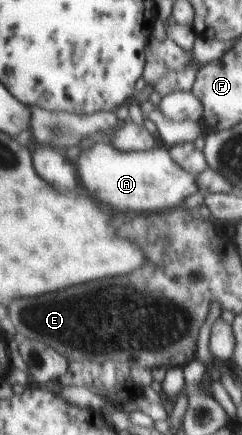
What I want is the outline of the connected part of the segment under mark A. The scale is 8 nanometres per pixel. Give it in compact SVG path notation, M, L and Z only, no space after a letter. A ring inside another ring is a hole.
M102 142L92 144L83 148L80 152L82 158L78 160L78 172L86 184L86 188L90 190L90 194L94 198L98 198L100 202L104 200L104 204L108 204L110 208L114 208L116 212L160 212L160 210L172 210L174 207L182 206L182 200L194 192L198 192L197 177L192 176L189 172L184 172L176 162L172 162L168 149L157 148L156 146L144 151L120 152L116 148L112 148L112 144L104 144Z

